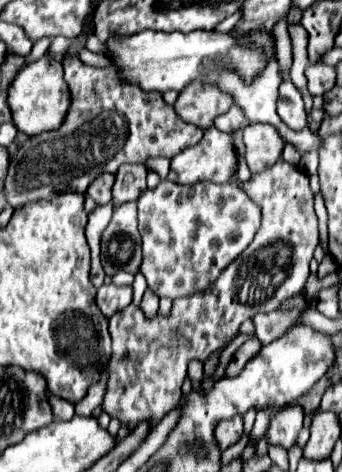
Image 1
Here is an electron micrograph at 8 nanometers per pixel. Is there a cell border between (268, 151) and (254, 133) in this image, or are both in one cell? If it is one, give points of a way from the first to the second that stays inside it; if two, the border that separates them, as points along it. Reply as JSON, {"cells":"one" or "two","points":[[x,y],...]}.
{"cells":"one","points":[[260,143]]}

